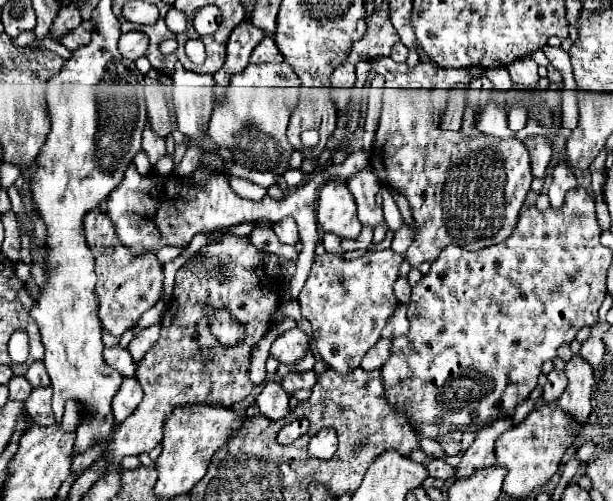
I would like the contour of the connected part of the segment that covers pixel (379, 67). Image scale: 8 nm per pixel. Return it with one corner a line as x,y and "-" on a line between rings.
377,57
371,61
375,73
385,77
385,87
403,89
453,89
457,85
469,87
469,81
483,77
485,69
445,69
419,61
415,67
395,63
391,57

